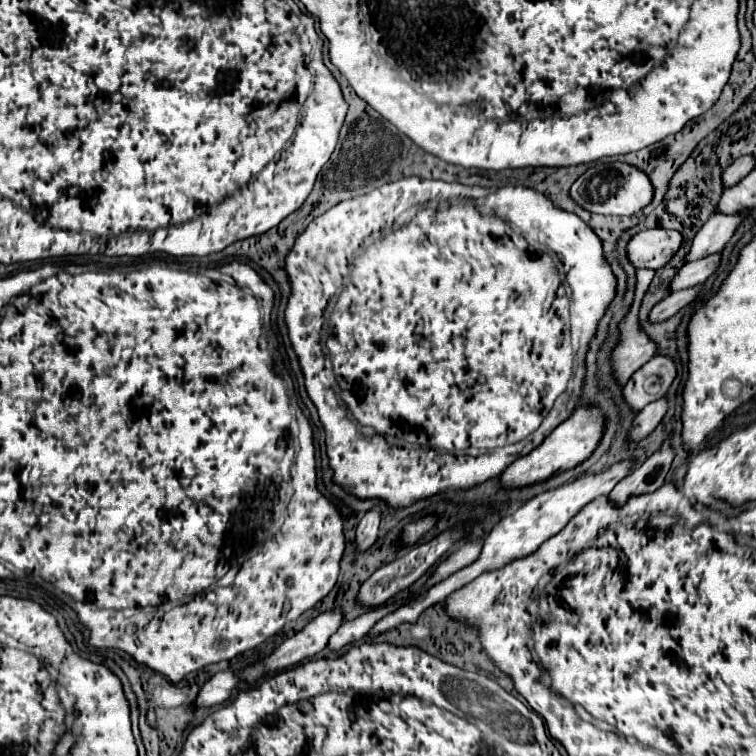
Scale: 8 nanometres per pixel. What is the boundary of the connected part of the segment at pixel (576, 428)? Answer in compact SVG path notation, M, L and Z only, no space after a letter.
M597 407L577 409L569 419L565 419L561 425L557 425L557 429L549 437L545 437L539 447L535 447L529 455L521 455L519 459L515 459L515 463L511 463L511 467L507 467L507 471L503 471L501 483L503 485L513 485L513 487L529 485L529 483L549 479L555 473L561 473L565 469L571 469L575 465L579 465L597 447L597 443L603 435L601 425L603 425L603 415Z

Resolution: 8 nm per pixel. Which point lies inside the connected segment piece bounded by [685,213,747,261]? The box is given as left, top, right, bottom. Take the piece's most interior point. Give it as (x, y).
(711, 238)

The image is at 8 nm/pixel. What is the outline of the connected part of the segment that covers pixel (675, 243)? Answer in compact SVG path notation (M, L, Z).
M665 229L639 231L627 243L627 259L637 269L659 269L681 247L681 233Z

